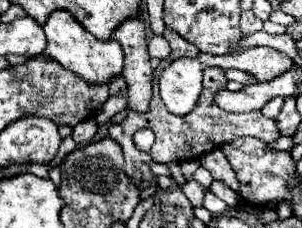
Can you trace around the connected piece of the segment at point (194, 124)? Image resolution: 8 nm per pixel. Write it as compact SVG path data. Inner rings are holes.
M161 67L155 71L153 75L153 97L151 97L151 105L149 111L139 113L129 109L129 115L123 123L119 125L109 125L109 137L113 141L117 141L123 149L125 155L125 173L127 177L133 181L137 173L141 173L143 181L153 181L153 163L183 163L189 159L201 159L203 155L207 155L213 149L219 149L225 143L231 143L237 137L257 137L263 139L265 143L273 143L281 137L281 131L277 129L277 121L265 117L261 111L251 111L251 113L227 113L223 111L217 103L215 103L215 95L223 89L227 89L227 77L225 71L221 67L207 67L203 73L203 93L201 93L201 101L197 105L197 109L185 117L173 115L169 113L169 109L163 105L161 97L159 97L159 85L157 79L161 75ZM141 127L149 127L155 133L155 143L151 147L151 153L139 151L133 143L133 135L137 129Z

